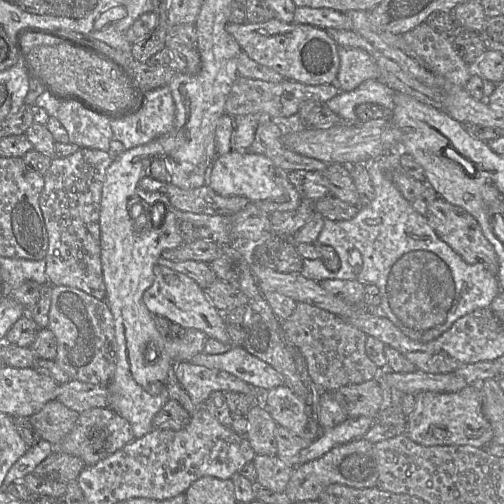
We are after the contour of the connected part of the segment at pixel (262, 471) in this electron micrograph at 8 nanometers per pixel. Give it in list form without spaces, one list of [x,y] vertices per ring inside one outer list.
[[[258,455],[253,459],[257,484],[273,492],[285,492],[294,467],[276,456]]]

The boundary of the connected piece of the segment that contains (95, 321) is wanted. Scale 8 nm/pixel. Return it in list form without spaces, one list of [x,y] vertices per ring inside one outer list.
[[[53,286],[48,328],[54,333],[58,348],[55,362],[71,378],[99,386],[108,386],[117,365],[117,342],[114,318],[106,300],[99,300],[84,291],[69,286]]]

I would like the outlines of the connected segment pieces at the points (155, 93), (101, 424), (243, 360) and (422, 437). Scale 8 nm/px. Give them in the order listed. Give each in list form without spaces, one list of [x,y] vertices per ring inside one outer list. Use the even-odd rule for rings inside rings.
[[[168,85],[146,91],[143,109],[131,116],[111,120],[114,139],[131,149],[169,133],[175,122],[175,103]]]
[[[92,408],[79,413],[71,432],[55,447],[66,454],[80,458],[86,466],[93,466],[102,459],[114,454],[134,440],[130,423],[112,409]]]
[[[232,346],[223,354],[198,353],[189,362],[209,369],[226,371],[263,394],[284,384],[282,376],[271,365],[253,356],[241,346]]]
[[[469,384],[457,392],[420,392],[415,394],[414,411],[407,417],[406,434],[423,446],[470,445],[485,448],[493,438],[493,430],[482,412],[479,384]]]

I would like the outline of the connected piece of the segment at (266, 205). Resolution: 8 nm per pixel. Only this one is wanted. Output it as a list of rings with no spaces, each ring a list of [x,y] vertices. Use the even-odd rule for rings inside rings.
[[[231,151],[215,158],[208,186],[224,197],[246,197],[269,214],[275,211],[293,211],[299,206],[302,198],[287,175],[288,172],[278,168],[264,155],[250,151]]]

